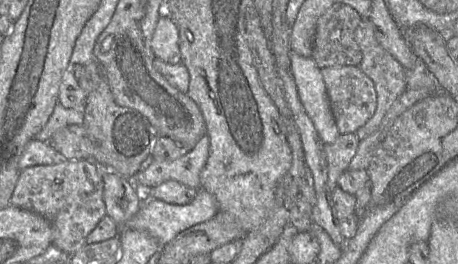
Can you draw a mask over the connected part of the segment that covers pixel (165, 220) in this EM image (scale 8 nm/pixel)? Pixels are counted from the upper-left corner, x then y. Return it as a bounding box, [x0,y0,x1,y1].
[124,189,219,247]

